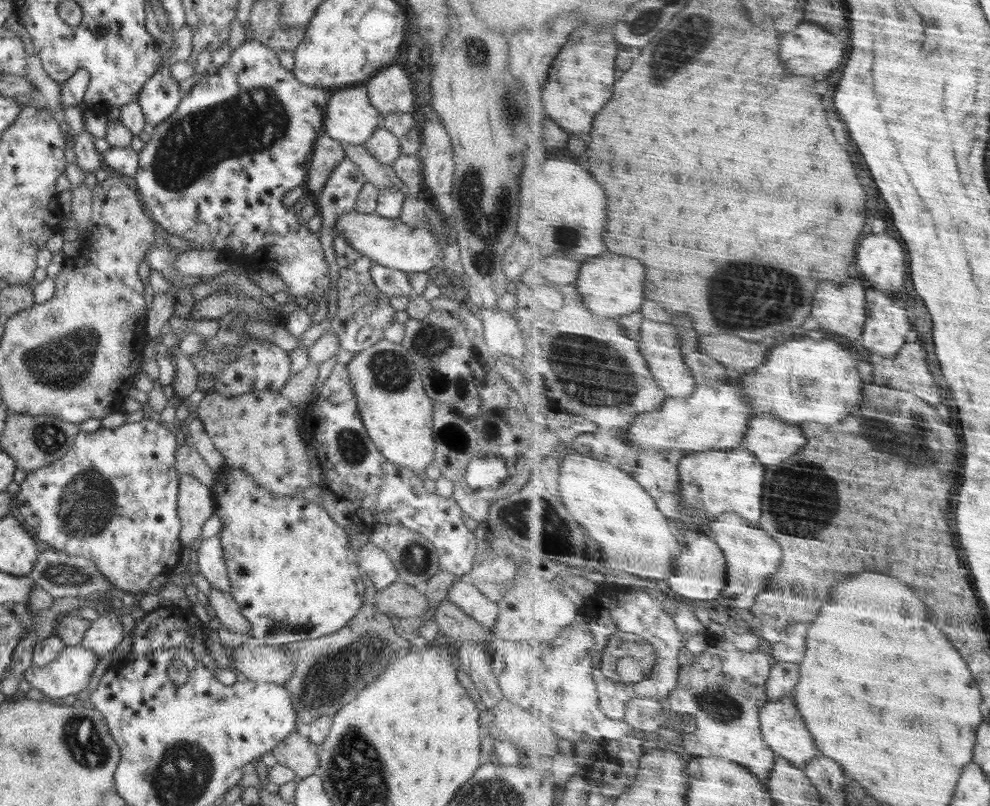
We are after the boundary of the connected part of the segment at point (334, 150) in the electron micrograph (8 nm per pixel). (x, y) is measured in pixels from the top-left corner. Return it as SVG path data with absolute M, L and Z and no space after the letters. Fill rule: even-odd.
M324 131L315 140L315 146L311 154L307 181L304 187L310 190L312 196L322 193L326 182L336 169L336 166L344 160L344 149L332 137Z

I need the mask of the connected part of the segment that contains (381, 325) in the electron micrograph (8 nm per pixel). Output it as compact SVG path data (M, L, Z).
M337 236L334 244L335 259L339 266L339 275L336 281L338 286L338 310L332 317L330 328L327 331L336 333L341 350L353 353L366 350L374 346L378 340L384 339L384 328L394 320L396 310L390 305L389 297L381 292L372 282L370 268L374 262L370 257L356 251L342 236Z

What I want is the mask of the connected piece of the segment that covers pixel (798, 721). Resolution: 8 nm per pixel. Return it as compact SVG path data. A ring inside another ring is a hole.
M794 694L779 702L769 703L763 708L761 718L764 739L776 751L778 757L784 757L798 765L798 767L806 769L811 760L814 760L816 756L820 756L820 748L816 744L816 737L808 729L808 723L804 719L804 715L802 715L802 710L798 710Z

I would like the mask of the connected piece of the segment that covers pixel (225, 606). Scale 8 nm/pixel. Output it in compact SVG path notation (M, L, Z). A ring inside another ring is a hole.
M212 587L207 604L228 632L243 635L246 640L251 637L250 621L244 617L230 593Z

